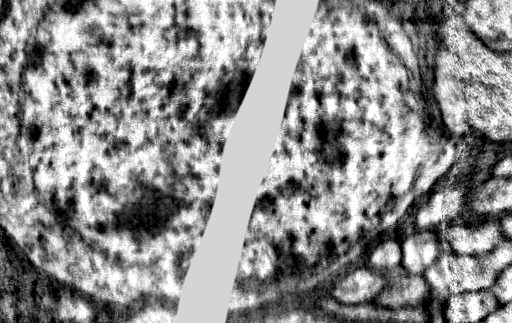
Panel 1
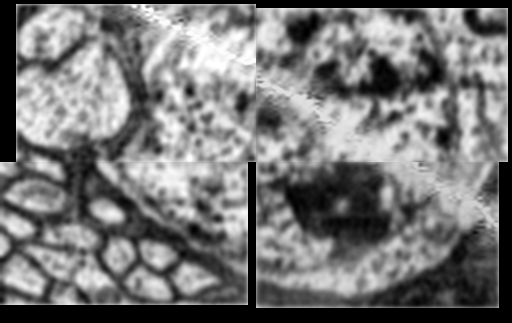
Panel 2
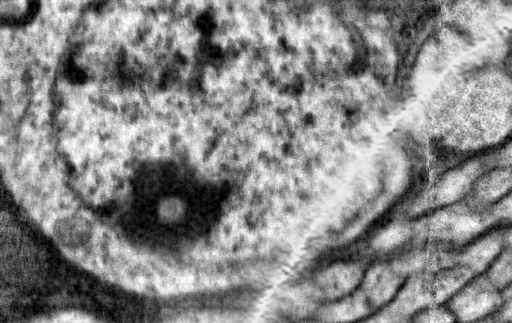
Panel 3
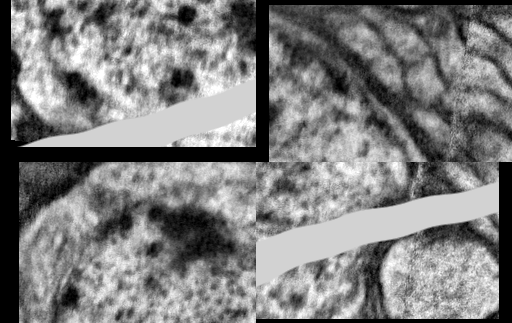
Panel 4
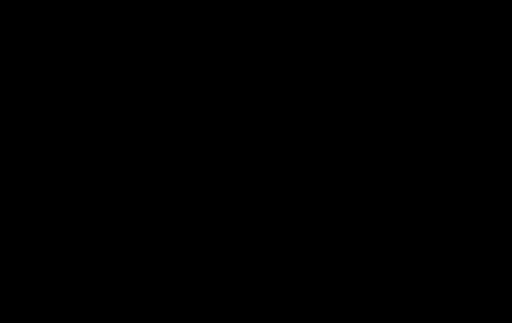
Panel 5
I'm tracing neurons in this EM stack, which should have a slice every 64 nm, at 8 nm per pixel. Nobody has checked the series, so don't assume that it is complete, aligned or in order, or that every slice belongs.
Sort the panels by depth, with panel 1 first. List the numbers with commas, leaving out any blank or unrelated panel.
1, 4, 2, 3

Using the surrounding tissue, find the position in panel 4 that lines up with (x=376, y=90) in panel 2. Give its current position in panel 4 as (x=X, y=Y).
(x=118, y=7)

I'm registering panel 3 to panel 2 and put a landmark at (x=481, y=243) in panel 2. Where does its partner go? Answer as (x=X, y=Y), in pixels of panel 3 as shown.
(x=31, y=247)

